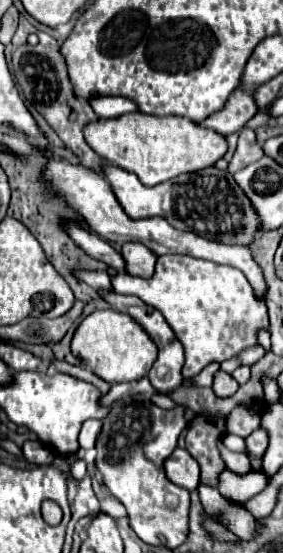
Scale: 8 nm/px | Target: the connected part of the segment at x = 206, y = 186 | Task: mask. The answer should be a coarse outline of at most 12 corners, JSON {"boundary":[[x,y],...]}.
{"boundary":[[103,161],[131,219],[249,245],[259,217],[229,171],[147,187]]}

